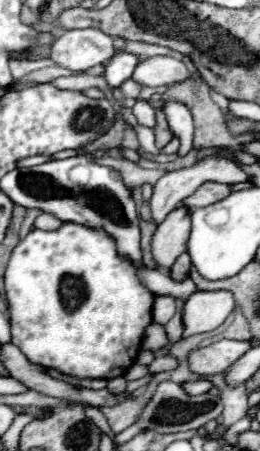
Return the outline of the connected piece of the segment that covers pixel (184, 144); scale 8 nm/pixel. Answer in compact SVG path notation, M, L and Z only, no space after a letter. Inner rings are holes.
M166 100L166 118L172 128L172 132L180 138L180 156L186 156L192 150L192 136L194 136L194 124L192 124L192 114L186 106L180 102Z

